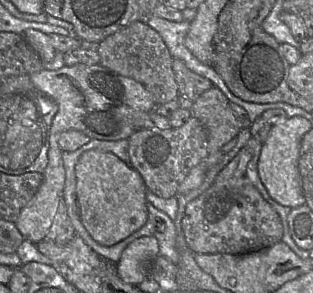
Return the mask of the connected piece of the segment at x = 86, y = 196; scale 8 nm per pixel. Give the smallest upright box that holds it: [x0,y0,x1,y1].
[76,150,148,246]

